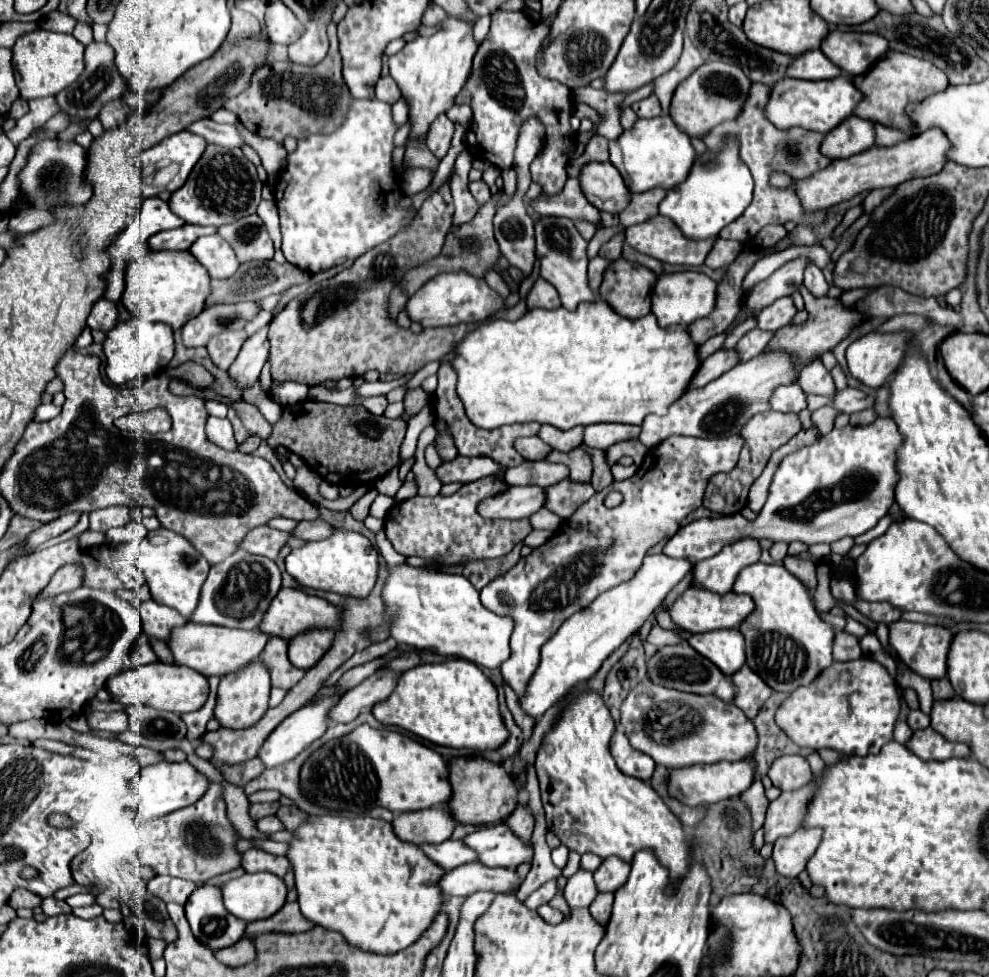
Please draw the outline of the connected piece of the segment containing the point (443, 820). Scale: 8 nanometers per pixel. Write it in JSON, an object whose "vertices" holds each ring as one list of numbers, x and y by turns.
{"vertices":[[448,806,416,810,416,812,402,812,392,820,396,836,412,844,444,842,452,836,456,824,458,822,452,816]]}

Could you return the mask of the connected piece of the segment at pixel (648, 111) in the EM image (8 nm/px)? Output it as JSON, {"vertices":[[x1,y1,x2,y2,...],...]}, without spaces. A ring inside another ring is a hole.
{"vertices":[[648,96,648,98,640,100,640,102,634,102,632,110,638,114,638,118,656,118,656,116,660,116,662,108,658,104,658,98]]}

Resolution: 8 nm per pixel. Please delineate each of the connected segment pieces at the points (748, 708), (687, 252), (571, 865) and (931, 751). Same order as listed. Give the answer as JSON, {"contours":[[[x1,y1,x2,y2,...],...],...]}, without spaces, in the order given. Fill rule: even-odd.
{"contours":[[[748,666,740,668,734,676,732,682,736,684,736,696,734,704,750,718,754,720,758,710,764,706,764,702,770,698,772,690,766,688,766,682,756,676]],[[654,216,642,224,634,224,630,228,626,228,626,242,642,252,642,254,648,254,660,262,666,262,666,264,680,264,680,266,700,266,704,264,704,258,706,254,710,252,712,244,714,244,714,238,712,240,700,240,700,242,694,242,694,240,688,240,680,234,678,226,670,220,670,218,664,218,664,216]],[[569,851,569,858,566,866,562,869,562,875,565,878,570,878,573,874,575,874,580,868,580,859,581,855,574,851]],[[932,728,918,730,906,744,922,760,948,760,948,758,968,758,970,748,962,742,950,742]]]}

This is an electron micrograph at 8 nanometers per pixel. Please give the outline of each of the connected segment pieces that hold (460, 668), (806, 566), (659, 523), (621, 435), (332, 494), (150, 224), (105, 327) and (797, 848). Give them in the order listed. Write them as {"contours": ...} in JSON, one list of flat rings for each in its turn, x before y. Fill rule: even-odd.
{"contours":[[[462,658,440,664,420,664,406,670,388,700,376,704,372,714,384,726,400,726,432,744,448,748,494,750,508,738,494,684,474,662]],[[788,556,784,560,784,566,792,570,794,576,798,576,810,590,816,588,816,566,812,564,812,560,804,560,804,558,794,558]],[[670,436,648,450,632,478,612,482,602,492,596,492,572,518,562,522,546,544,534,548,514,568,480,590,480,600,490,612,514,620,514,632,510,636,512,654,502,662,500,672,518,696,522,696,540,664,540,648,544,642,556,634,566,618,586,608,600,592,630,580,640,568,646,550,662,538,672,536,680,528,680,522,702,506,708,478,716,472,730,472,736,466,742,444,744,440,740,436,712,440],[612,490,622,494,622,504,606,508,604,498]],[[592,424,584,428,584,444,590,448,602,448,606,450,608,446,638,438,640,426,630,424]],[[322,480,322,482,320,482,318,492,320,492,320,496,324,496,324,498,328,498,328,500,336,500,336,498,338,498,338,486,336,486,336,484,330,484,328,480]],[[158,196,146,198,142,202,140,214,138,214,138,222,140,222,140,232,142,232,142,240,148,240,150,236,154,236,156,232,162,230,172,230,184,224,184,220,180,216,176,216,168,202,160,200]],[[100,298,90,314,88,314,88,320,86,324,94,330,102,330,102,332,108,332,110,328,114,328,118,324,118,308,116,308,116,302,110,302,106,298]],[[802,828,796,830,792,836,778,838,772,854,776,872,786,878,796,878,804,870,808,856,814,854,816,846,820,844,820,838,822,838,820,828,810,828,810,830]]]}

